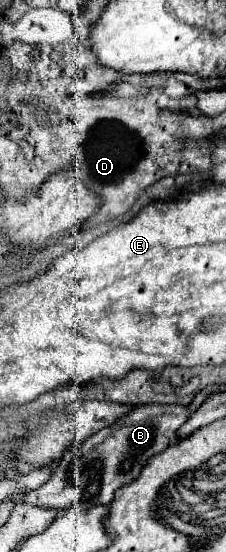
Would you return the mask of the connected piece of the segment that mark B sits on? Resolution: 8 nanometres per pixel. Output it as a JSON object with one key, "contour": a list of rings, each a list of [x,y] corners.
{"contour":[[[177,404],[133,406],[115,424],[103,428],[101,432],[93,434],[79,446],[67,450],[55,474],[51,474],[51,478],[41,488],[25,494],[25,500],[29,504],[53,510],[67,510],[71,506],[77,510],[87,510],[97,504],[109,504],[117,488],[133,482],[143,470],[143,466],[149,462],[149,458],[171,444],[175,432],[187,422],[187,418],[189,418],[187,408]]]}

